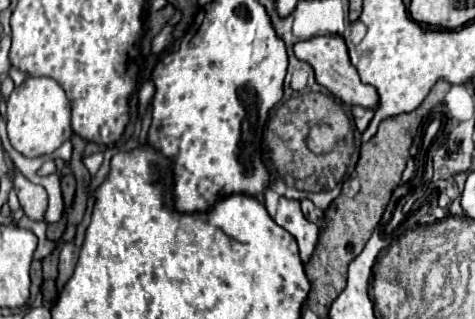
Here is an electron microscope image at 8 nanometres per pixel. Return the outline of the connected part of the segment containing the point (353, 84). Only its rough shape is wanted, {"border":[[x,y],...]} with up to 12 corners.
{"border":[[340,35],[298,41],[294,55],[346,105],[376,109]]}

